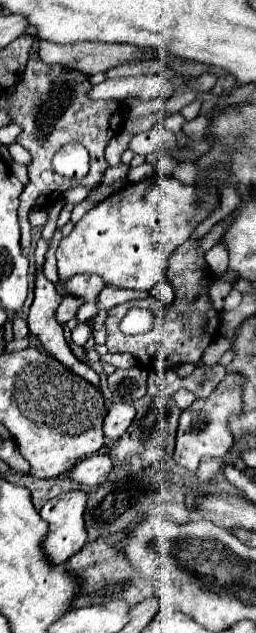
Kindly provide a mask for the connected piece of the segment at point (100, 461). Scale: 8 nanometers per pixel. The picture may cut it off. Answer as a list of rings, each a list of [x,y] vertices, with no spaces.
[[[96,453],[84,461],[80,461],[74,471],[70,473],[70,479],[76,483],[82,483],[86,487],[96,487],[108,479],[112,471],[112,459],[108,453]]]

